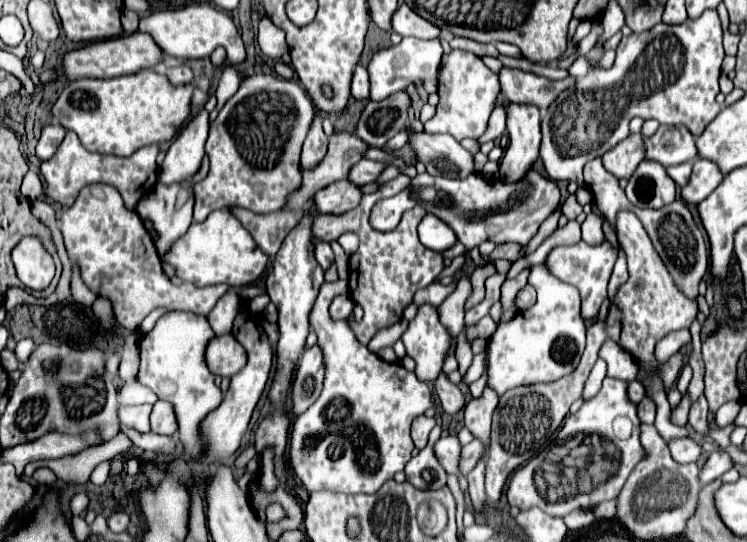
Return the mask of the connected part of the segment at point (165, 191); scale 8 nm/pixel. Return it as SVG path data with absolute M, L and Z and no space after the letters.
M189 182L183 184L157 184L143 202L143 214L153 220L153 226L159 234L155 240L159 256L167 254L193 220L193 190Z

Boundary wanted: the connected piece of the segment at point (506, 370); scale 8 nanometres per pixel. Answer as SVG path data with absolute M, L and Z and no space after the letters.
M547 264L531 266L529 284L537 290L537 302L531 308L517 312L511 320L501 322L489 344L489 370L487 370L489 380L487 380L487 384L493 390L497 390L499 396L503 396L507 390L517 388L517 386L553 382L557 378L563 378L565 374L571 374L577 368L583 348L585 348L585 320L581 320L581 298L577 294L577 288L557 280L549 272Z

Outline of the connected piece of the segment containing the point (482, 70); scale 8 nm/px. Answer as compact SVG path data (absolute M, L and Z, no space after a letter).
M453 50L449 56L443 56L443 70L439 76L437 92L441 96L441 102L437 106L437 114L425 122L425 130L429 134L451 134L461 142L463 138L479 138L485 134L501 86L497 82L497 74L493 74L481 58L471 52Z

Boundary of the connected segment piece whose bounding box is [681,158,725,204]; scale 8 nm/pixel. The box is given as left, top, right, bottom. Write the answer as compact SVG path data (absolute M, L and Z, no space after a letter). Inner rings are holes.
M699 158L693 162L693 176L683 188L681 196L685 202L699 204L703 198L707 198L709 192L713 192L721 184L723 178L725 174L717 170L717 162L705 162L705 158Z

